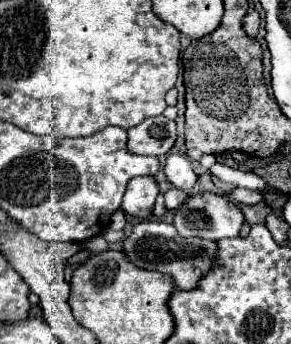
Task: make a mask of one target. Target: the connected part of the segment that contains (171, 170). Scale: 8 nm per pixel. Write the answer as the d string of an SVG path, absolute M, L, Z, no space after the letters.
M170 154L164 166L166 178L180 190L190 190L196 184L196 174L190 166L190 162L180 154Z

